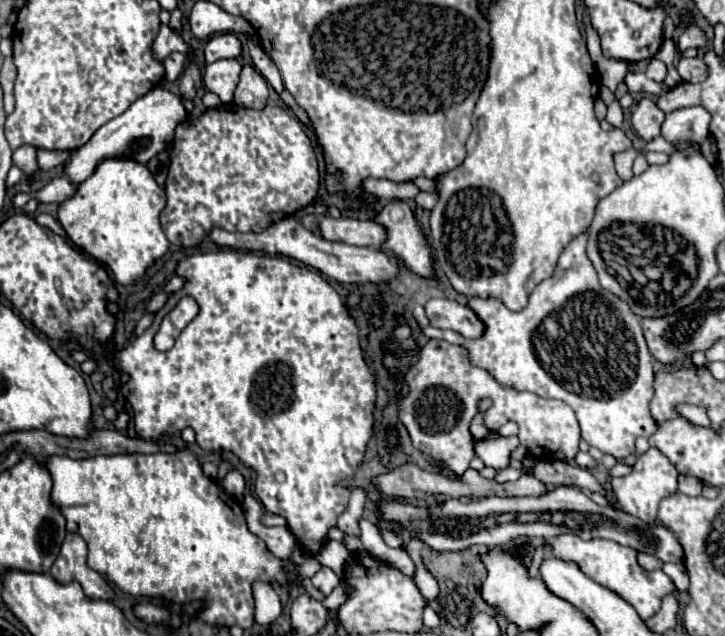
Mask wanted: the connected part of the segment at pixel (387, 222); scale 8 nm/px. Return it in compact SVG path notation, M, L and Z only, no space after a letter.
M389 203L375 217L377 223L387 227L387 241L383 243L409 271L423 277L433 277L433 257L427 239L407 203Z

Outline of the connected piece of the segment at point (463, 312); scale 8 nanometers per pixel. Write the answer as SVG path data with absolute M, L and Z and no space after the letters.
M429 299L425 303L425 315L433 327L457 331L467 339L481 337L485 329L485 325L467 305L449 299Z

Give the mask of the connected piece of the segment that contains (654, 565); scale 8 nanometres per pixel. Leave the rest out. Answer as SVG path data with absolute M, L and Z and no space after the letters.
M639 553L639 565L647 571L653 571L653 569L661 569L663 563L655 557L655 555L649 555L649 553Z

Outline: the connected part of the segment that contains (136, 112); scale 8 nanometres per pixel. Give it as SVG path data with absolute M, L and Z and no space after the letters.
M155 87L153 91L139 97L125 113L117 115L103 127L95 131L95 135L85 143L83 147L71 151L71 157L65 163L65 175L73 185L83 183L93 171L97 169L97 163L115 157L115 159L133 159L137 163L147 163L151 157L155 157L159 151L171 145L175 127L181 119L185 119L187 111L181 103L181 99L161 87Z

